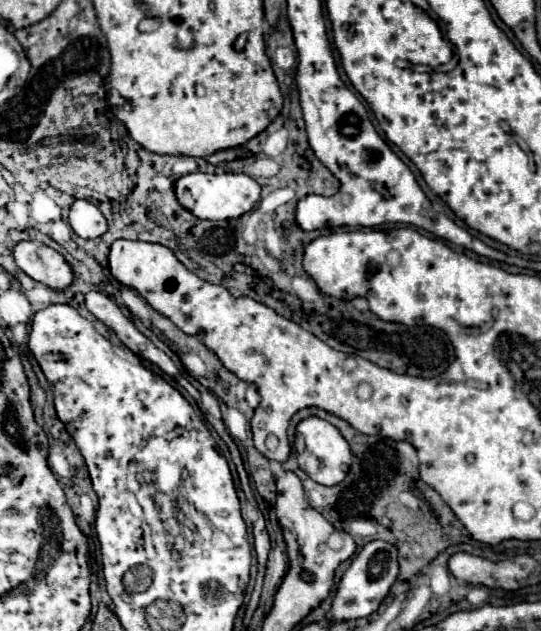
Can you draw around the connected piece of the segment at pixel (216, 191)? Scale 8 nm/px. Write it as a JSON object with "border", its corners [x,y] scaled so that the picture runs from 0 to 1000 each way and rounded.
{"border":[[[351,274],[333,281],[322,290],[325,312],[340,331],[348,331],[366,347],[436,347],[458,334],[470,331],[470,325],[481,319],[481,293],[451,274]]]}

